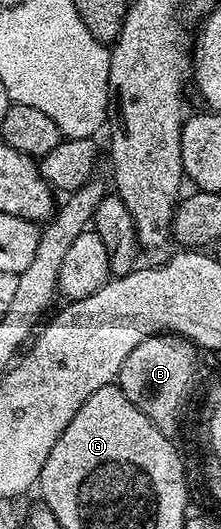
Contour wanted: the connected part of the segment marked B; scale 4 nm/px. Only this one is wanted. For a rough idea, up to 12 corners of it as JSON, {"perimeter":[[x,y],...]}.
{"perimeter":[[178,334],[135,344],[116,385],[173,436],[198,347]]}

